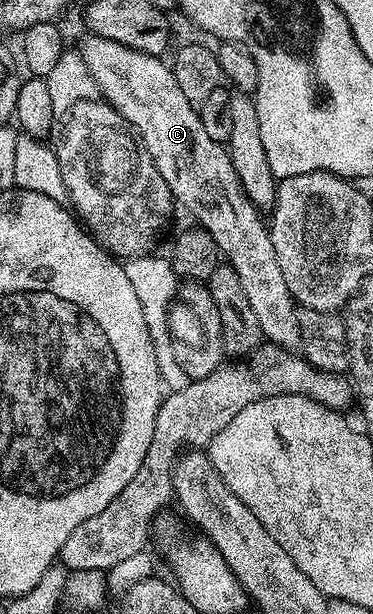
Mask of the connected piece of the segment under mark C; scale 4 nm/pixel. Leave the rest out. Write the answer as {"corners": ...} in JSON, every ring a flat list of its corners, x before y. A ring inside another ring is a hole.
{"corners":[[89,34,85,38,82,45,79,45,78,52,85,62,86,71,97,85,101,98,114,107,118,114,129,123,148,155,152,157,153,164,164,177,165,183,169,185,169,191,174,196,175,202,179,206,186,206,194,214,195,221,193,222,211,235,221,258,236,271,240,286,244,289,244,294,248,297,253,312,256,313,263,336,273,346,287,349,297,348,300,344,300,329,296,325,298,310,294,298,290,295,288,285,284,281,284,273,280,273,280,261,276,261,276,249,272,249,269,226,264,222,263,216,258,213,254,204,242,192,227,148,208,136,199,110,185,100,173,70,163,58,128,49,119,42,110,41,99,35]]}

